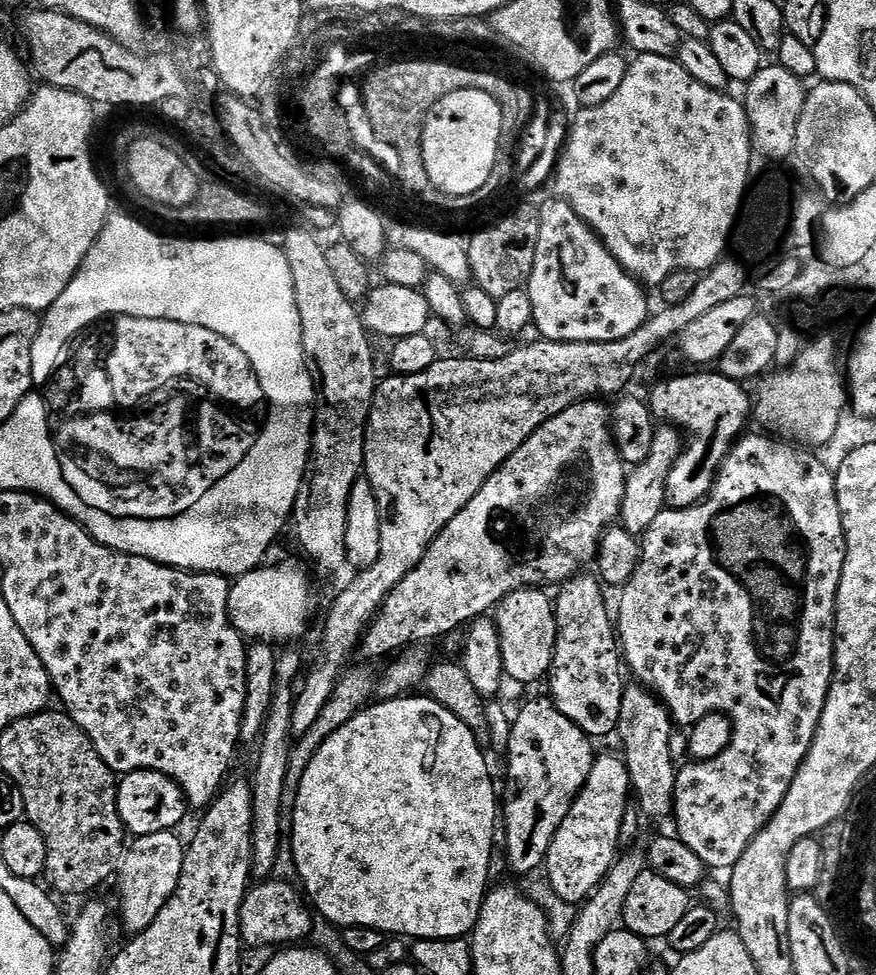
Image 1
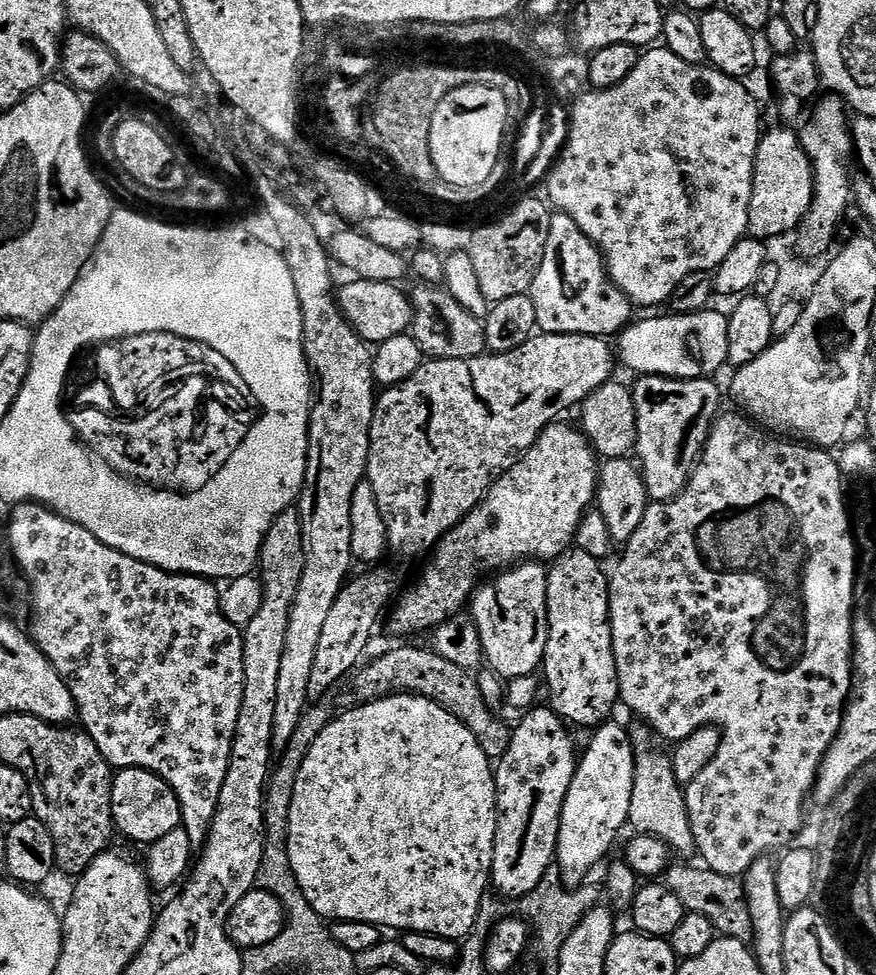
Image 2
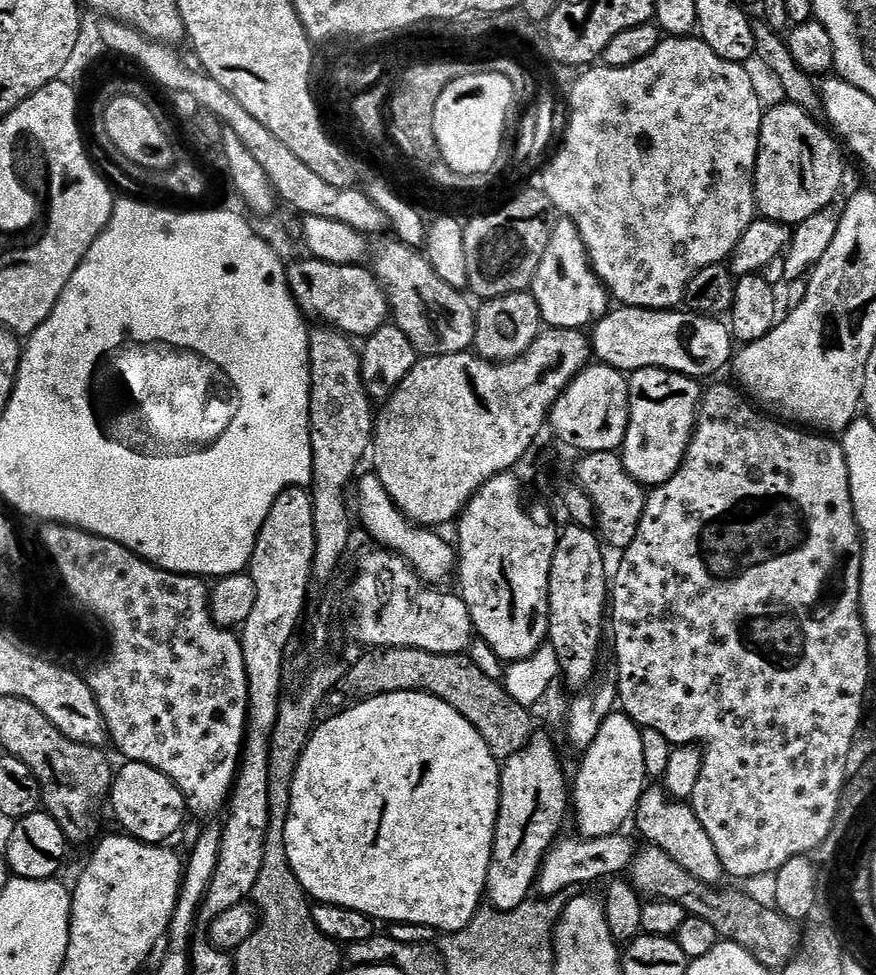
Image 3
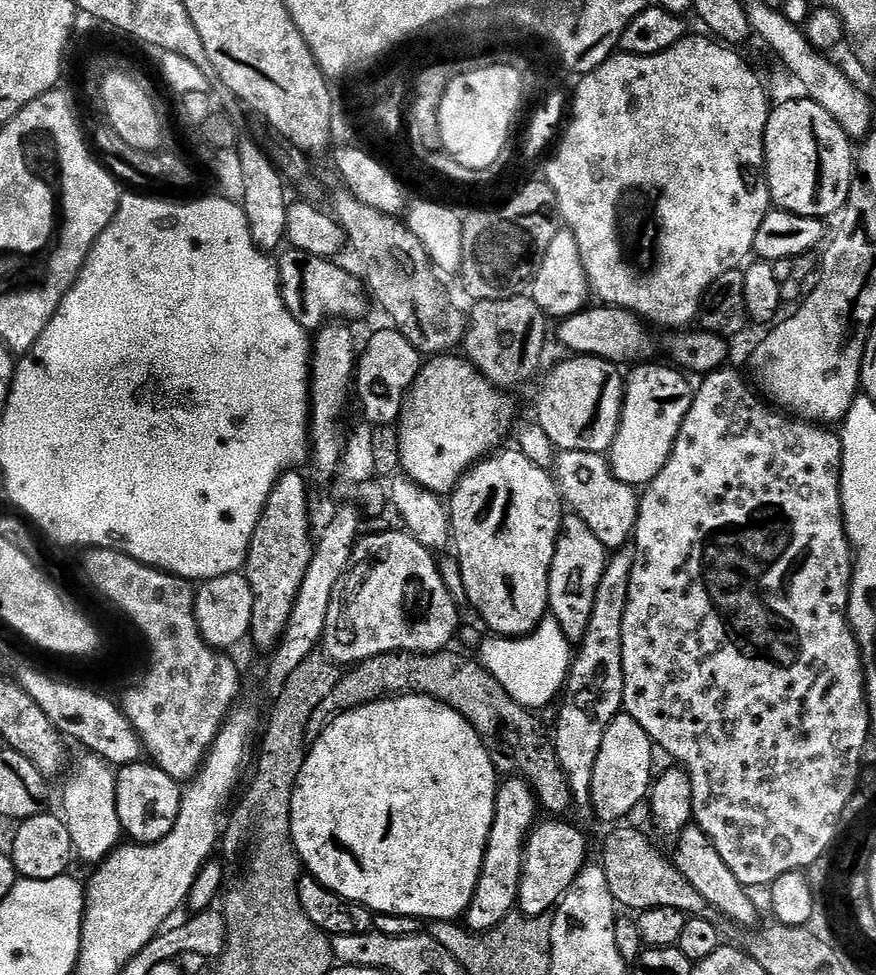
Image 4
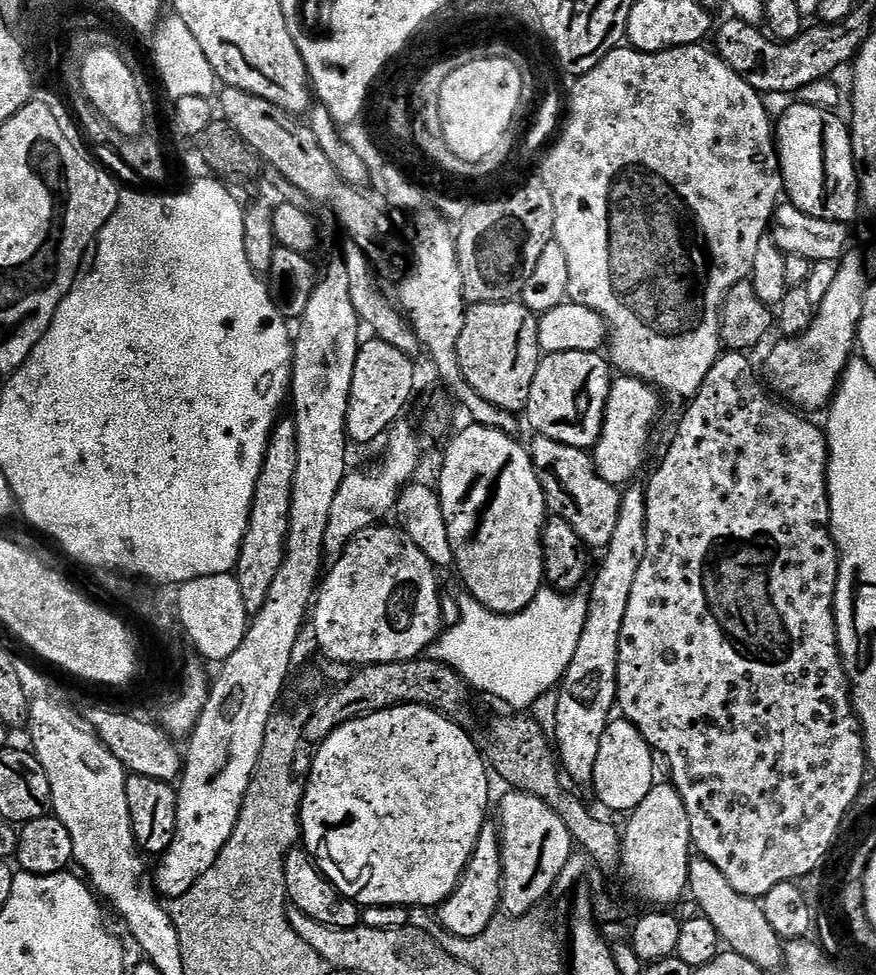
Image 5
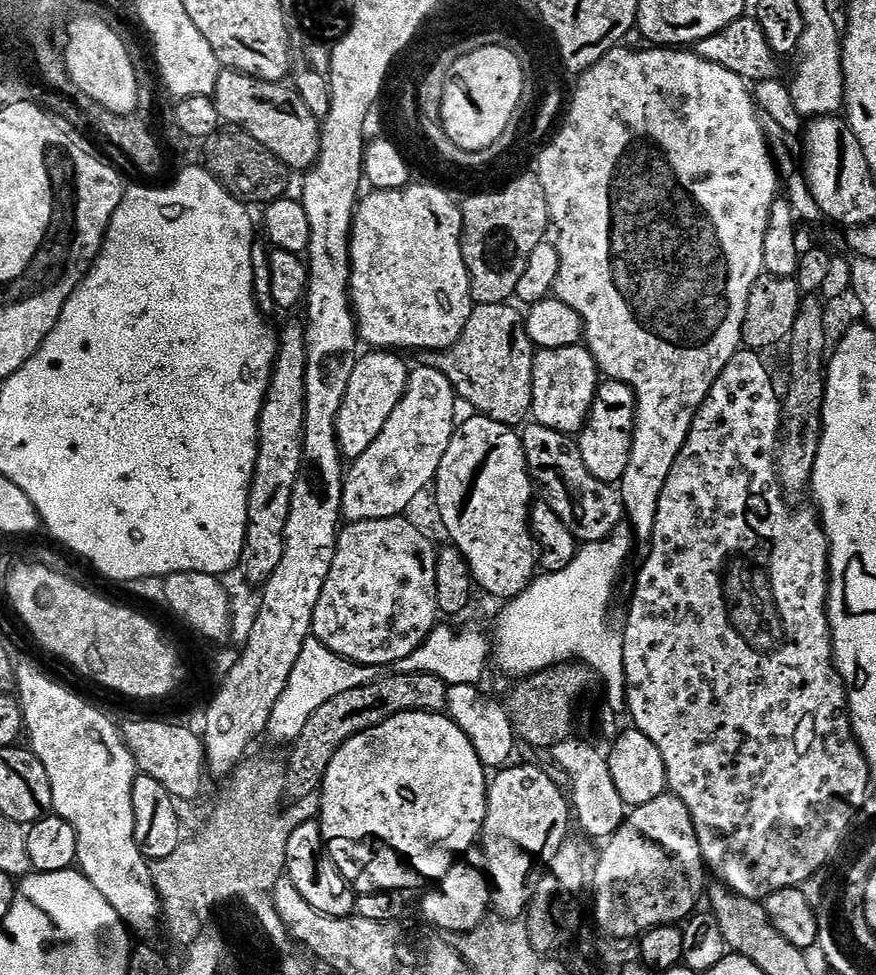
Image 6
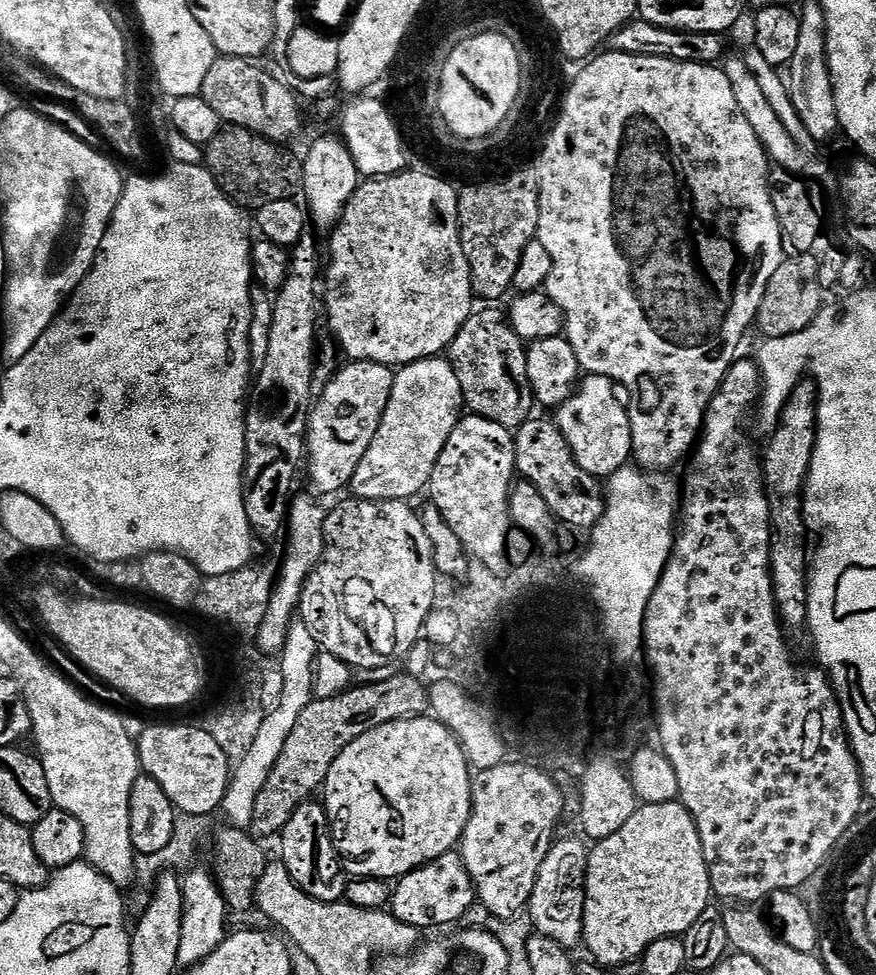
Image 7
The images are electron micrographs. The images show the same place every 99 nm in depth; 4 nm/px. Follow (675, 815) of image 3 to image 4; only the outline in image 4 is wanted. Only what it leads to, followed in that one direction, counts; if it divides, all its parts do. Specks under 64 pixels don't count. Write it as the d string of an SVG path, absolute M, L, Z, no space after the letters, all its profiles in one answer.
M689 826L683 828L675 837L676 840L676 856L674 855L674 863L676 869L682 874L682 878L686 878L686 882L690 882L690 886L694 886L694 890L698 890L698 894L702 894L702 898L708 904L709 909L713 913L721 912L728 920L733 920L736 924L752 924L757 923L756 920L756 904L751 900L749 893L744 885L738 882L738 878L734 878L734 874L730 874L730 866L726 866L726 862L722 862L720 855L714 850L714 846L701 828Z

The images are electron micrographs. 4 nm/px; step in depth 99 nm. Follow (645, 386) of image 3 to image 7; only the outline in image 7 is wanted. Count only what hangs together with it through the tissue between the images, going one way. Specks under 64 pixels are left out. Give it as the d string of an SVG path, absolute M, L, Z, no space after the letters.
M585 375L571 398L560 405L554 416L554 422L562 430L578 466L597 478L613 476L632 460L629 409L624 408L616 392L617 385L610 378Z

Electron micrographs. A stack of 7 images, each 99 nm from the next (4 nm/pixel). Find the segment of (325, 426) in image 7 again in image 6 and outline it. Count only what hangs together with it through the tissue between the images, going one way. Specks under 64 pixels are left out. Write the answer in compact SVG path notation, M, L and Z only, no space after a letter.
M368 350L357 359L354 366L354 374L350 374L350 386L346 386L346 396L342 398L342 406L338 410L338 418L336 419L336 440L340 443L341 453L349 461L354 461L360 455L366 453L366 448L370 446L378 434L382 433L386 420L390 418L394 408L398 406L398 402L403 397L403 392L407 388L408 376L410 373L409 366L403 364L399 360L397 353L392 350Z

